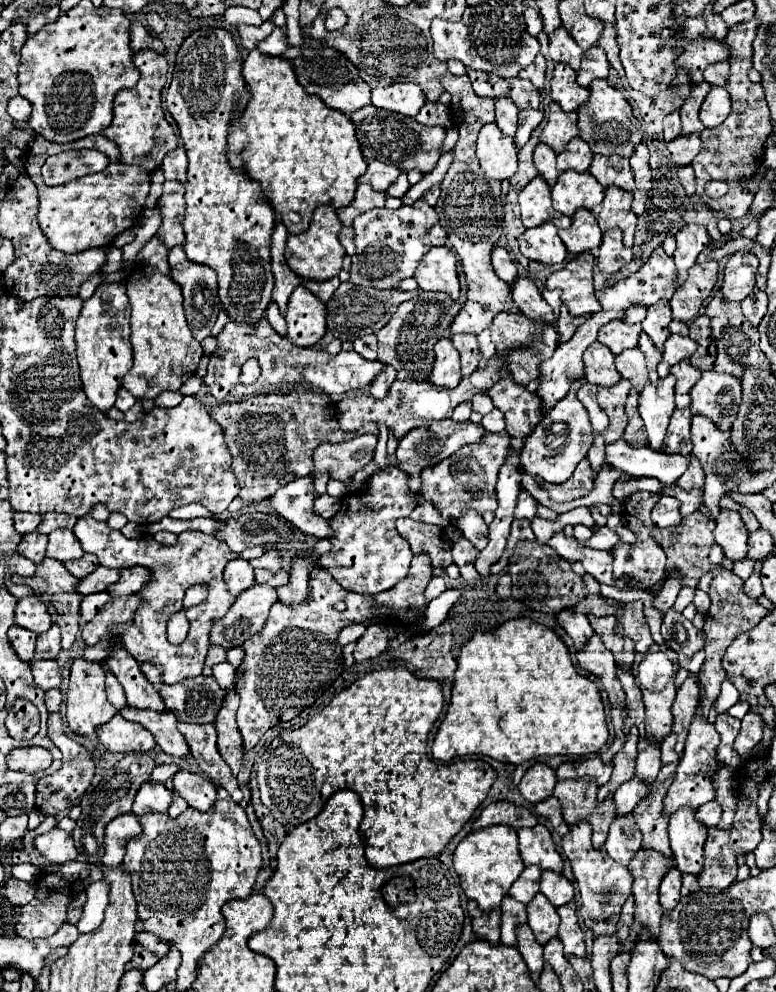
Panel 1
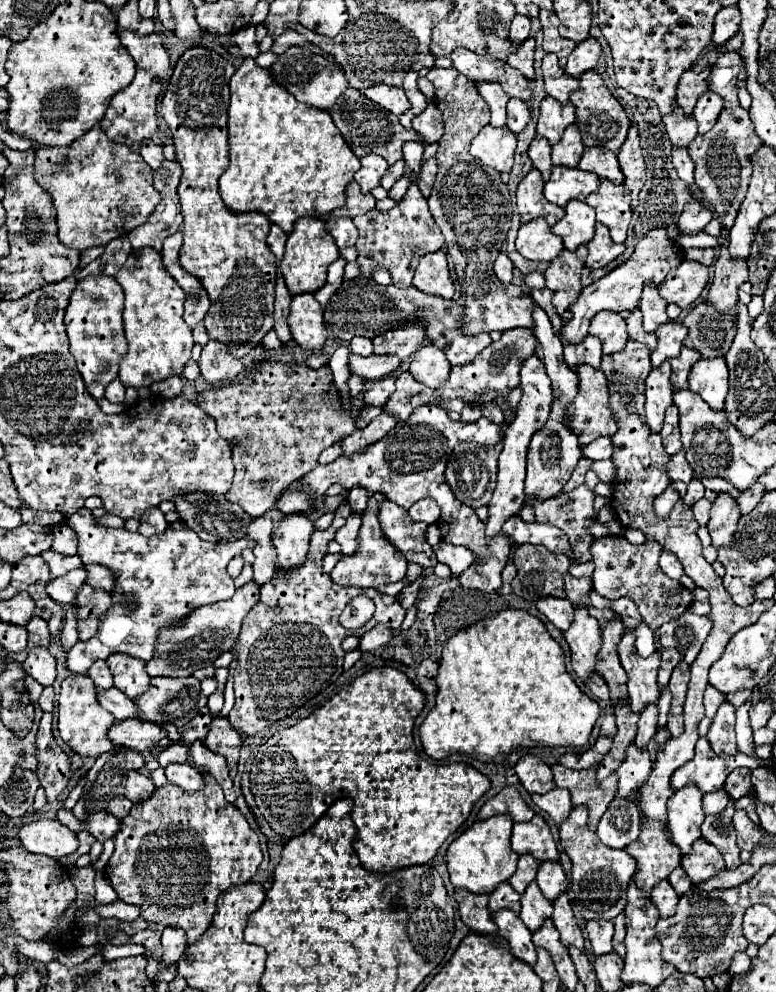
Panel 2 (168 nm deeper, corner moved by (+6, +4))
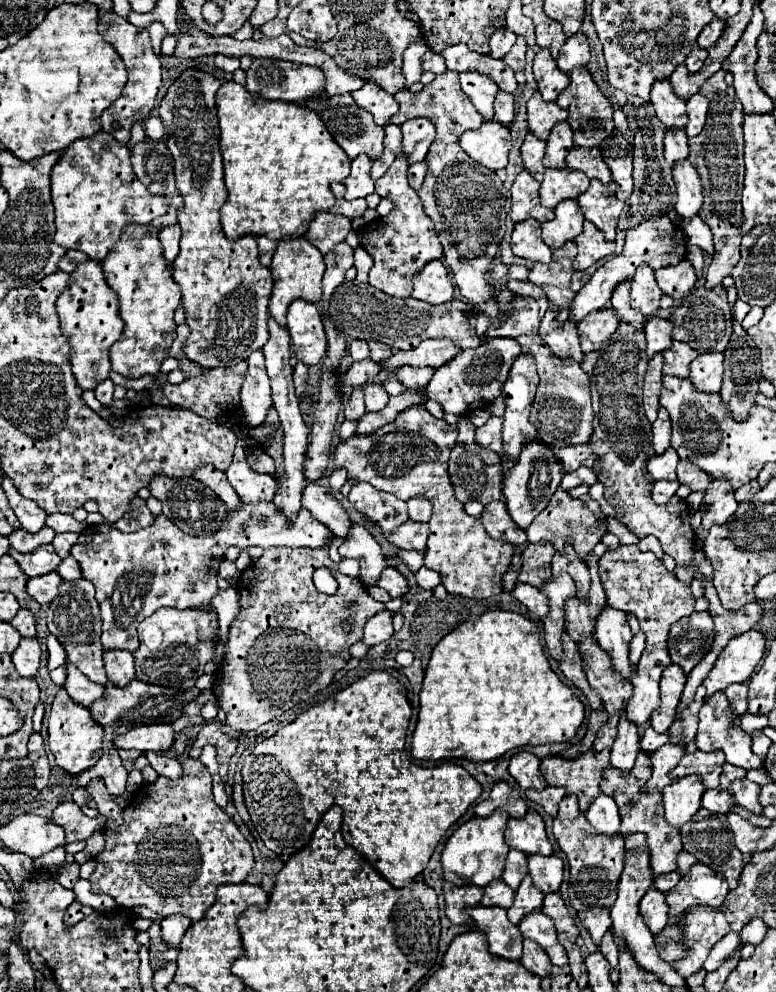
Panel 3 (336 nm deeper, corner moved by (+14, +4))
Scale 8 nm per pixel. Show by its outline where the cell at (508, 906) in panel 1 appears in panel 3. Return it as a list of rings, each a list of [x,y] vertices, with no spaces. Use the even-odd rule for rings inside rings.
[[[496,879],[484,887],[484,897],[482,897],[480,905],[486,905],[486,907],[498,905],[502,909],[508,909],[512,905],[512,901],[514,901],[514,891],[510,891],[502,879]]]

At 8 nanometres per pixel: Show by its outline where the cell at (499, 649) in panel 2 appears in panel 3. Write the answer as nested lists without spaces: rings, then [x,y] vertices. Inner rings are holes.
[[[488,611],[448,633],[432,651],[420,691],[420,713],[412,733],[412,757],[438,761],[466,757],[472,761],[492,761],[510,749],[524,745],[568,743],[584,721],[584,705],[550,669],[540,645],[534,621],[514,611]]]

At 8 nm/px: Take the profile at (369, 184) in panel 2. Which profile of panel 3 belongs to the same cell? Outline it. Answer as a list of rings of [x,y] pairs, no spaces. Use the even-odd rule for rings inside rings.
[[[358,155],[352,161],[352,171],[346,177],[344,185],[346,185],[346,199],[356,199],[356,197],[366,197],[370,193],[374,193],[374,181],[370,177],[370,167],[372,167],[372,159],[366,155]]]

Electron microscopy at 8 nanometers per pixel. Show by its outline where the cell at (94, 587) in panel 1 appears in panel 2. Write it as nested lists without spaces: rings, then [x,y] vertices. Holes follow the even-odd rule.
[[[80,567],[58,579],[52,579],[46,585],[46,593],[50,599],[54,599],[58,605],[64,607],[74,601],[74,593],[84,585],[84,581],[86,581],[86,571]]]

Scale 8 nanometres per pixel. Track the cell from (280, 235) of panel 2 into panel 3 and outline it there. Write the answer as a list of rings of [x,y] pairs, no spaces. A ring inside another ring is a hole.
[[[258,235],[258,237],[256,237],[256,241],[258,241],[258,251],[260,251],[260,263],[268,267],[268,265],[270,265],[270,261],[272,261],[274,249],[276,249],[276,241],[268,239],[266,235]]]

